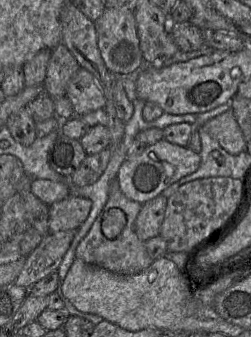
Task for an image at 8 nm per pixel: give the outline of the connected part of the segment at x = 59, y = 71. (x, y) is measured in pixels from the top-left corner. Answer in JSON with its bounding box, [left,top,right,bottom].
[43,42,80,99]

